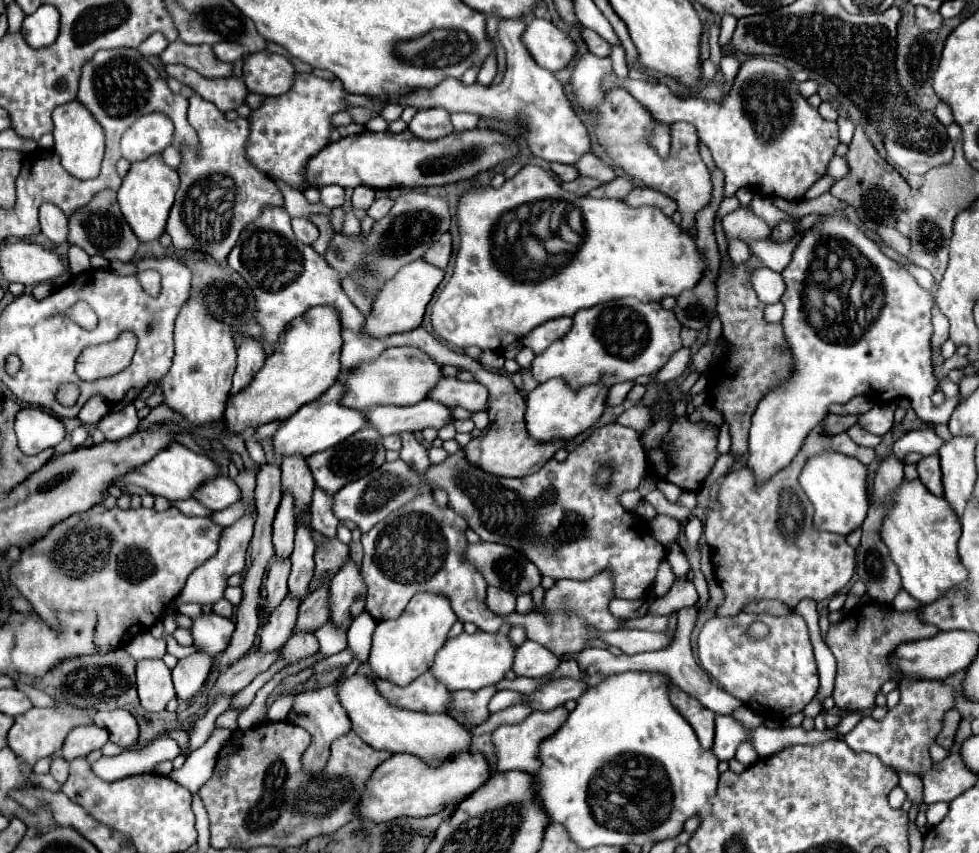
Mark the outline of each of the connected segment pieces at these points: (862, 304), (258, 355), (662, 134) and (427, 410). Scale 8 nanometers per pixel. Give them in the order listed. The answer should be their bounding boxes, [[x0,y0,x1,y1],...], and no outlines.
[[746,215,960,485],[230,339,266,395],[650,123,670,157],[366,399,454,437]]

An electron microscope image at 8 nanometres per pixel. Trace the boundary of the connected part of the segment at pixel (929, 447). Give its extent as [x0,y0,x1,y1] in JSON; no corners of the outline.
[894,425,944,459]

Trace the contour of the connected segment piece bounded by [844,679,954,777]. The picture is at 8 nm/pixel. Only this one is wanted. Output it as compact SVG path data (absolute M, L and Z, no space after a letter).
M904 679L900 681L898 689L900 703L894 709L888 709L884 719L876 721L872 717L864 717L844 737L844 741L858 753L866 751L876 755L896 773L904 771L922 777L934 765L930 757L930 745L942 731L942 719L946 711L954 709L954 687L936 679Z

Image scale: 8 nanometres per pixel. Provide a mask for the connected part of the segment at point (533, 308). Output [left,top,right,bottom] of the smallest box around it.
[432,165,700,349]

